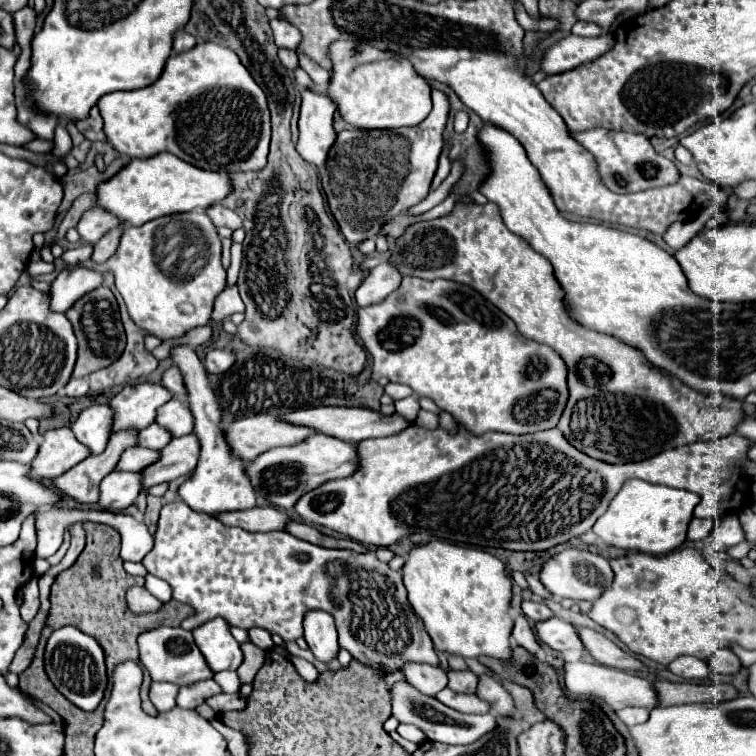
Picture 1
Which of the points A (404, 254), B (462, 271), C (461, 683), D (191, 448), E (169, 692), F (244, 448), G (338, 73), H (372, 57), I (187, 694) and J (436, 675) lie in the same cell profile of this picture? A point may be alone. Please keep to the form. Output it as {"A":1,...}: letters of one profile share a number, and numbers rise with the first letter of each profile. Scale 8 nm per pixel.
{"A":1,"B":1,"C":2,"D":3,"E":4,"F":5,"G":6,"H":6,"I":7,"J":8}

